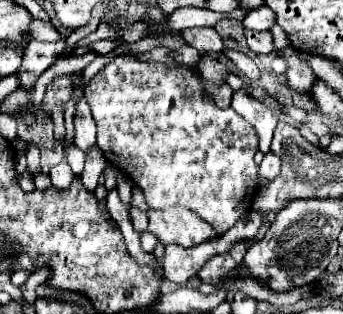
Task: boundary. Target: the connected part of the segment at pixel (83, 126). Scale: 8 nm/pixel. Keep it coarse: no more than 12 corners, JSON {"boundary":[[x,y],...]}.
{"boundary":[[80,98],[74,110],[74,144],[88,152],[96,124]]}

